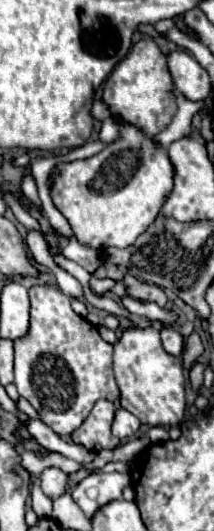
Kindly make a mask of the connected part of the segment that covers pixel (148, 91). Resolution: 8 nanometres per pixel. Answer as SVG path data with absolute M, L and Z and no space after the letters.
M142 39L114 67L112 75L104 83L102 99L108 103L116 121L136 123L138 127L144 127L148 135L160 133L170 123L176 111L176 97L172 95L172 79L164 63L166 55L156 47L156 43L152 39Z

